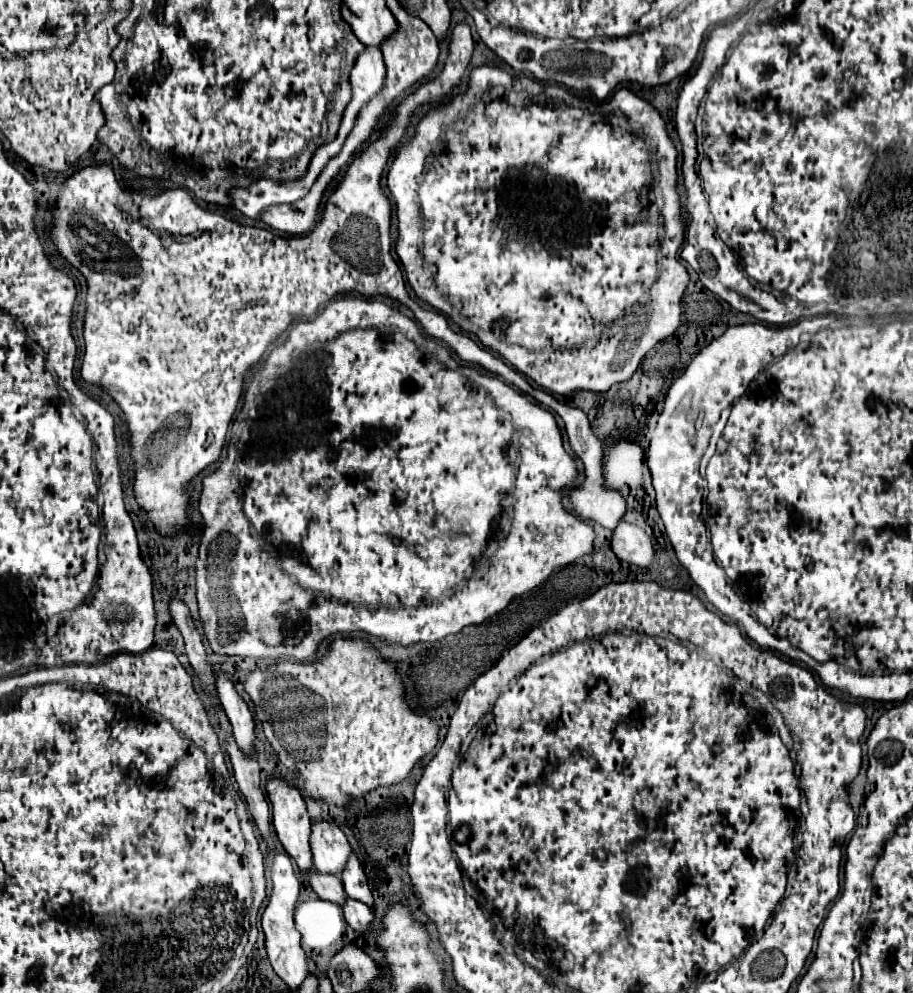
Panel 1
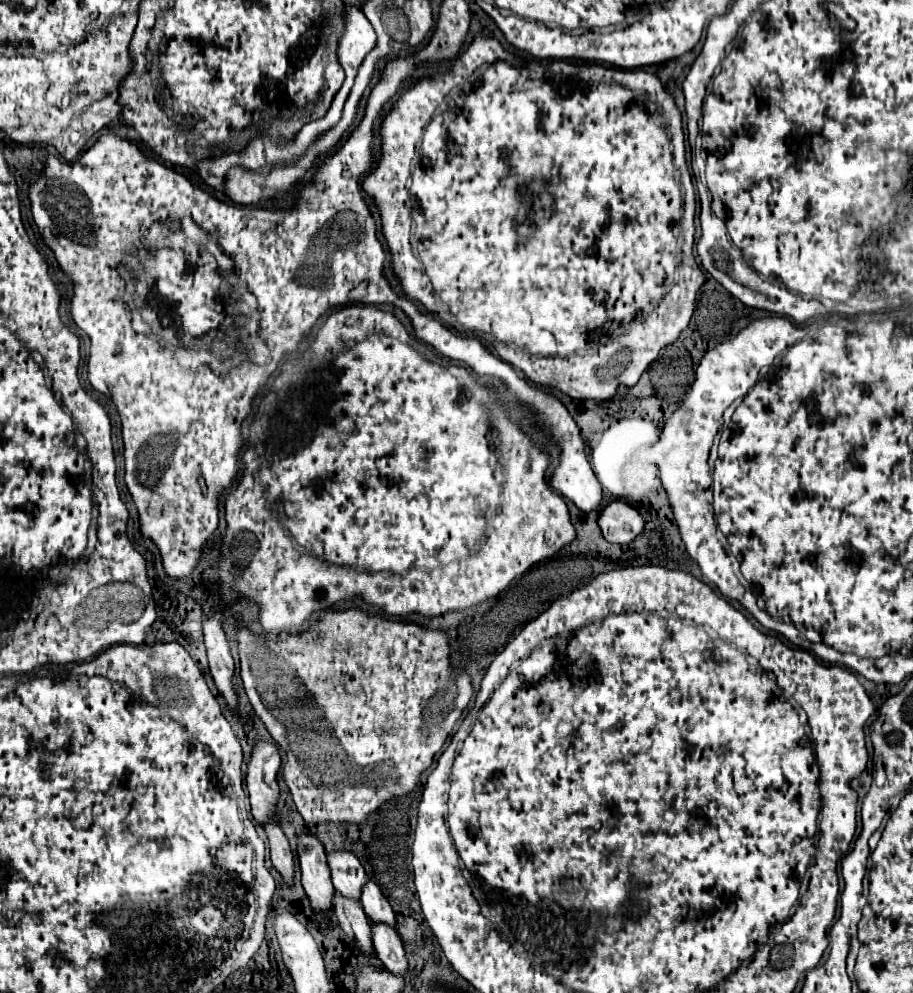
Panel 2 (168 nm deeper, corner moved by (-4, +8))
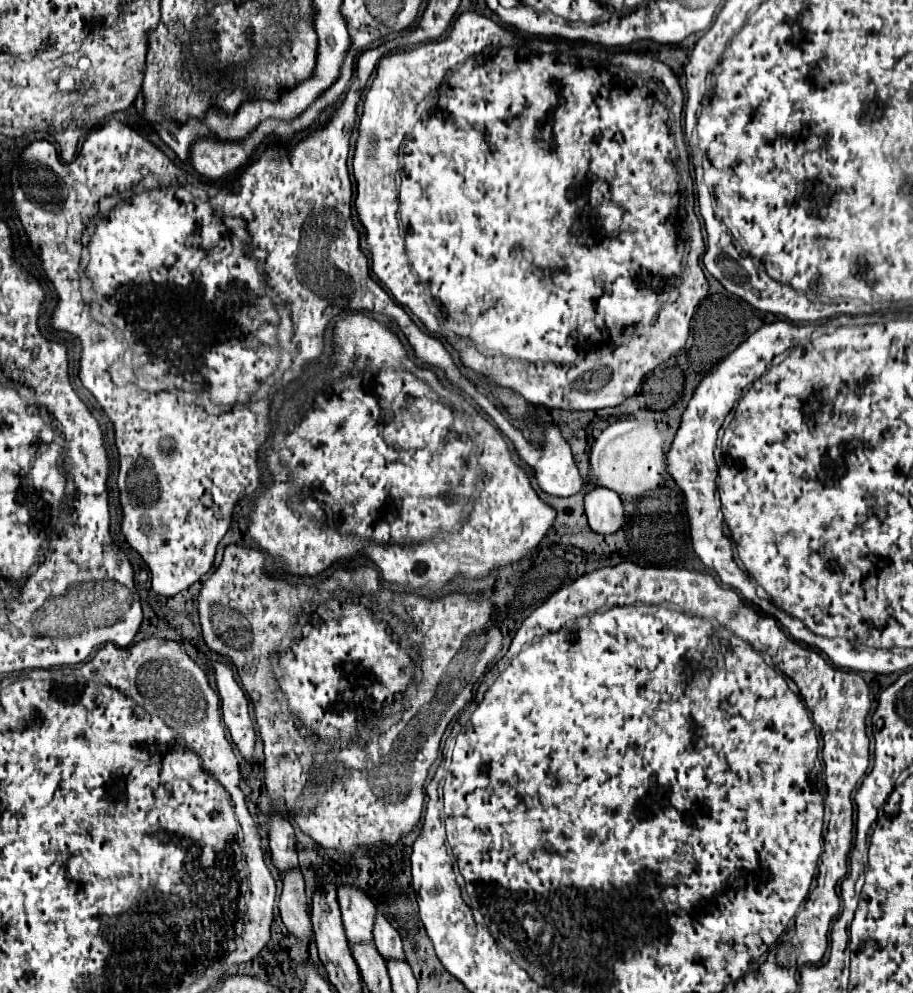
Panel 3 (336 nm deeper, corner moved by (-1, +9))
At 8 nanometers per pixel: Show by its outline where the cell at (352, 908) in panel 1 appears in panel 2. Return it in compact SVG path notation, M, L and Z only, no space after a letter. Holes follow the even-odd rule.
M370 923L372 925L372 943L378 959L384 963L384 967L396 975L406 975L408 961L404 957L404 947L402 941L396 933L386 923Z

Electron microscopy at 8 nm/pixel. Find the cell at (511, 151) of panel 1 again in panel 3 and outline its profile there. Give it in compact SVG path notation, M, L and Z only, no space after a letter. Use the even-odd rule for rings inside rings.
M473 10L459 14L445 40L385 56L365 94L353 174L357 182L355 210L365 228L371 270L389 288L393 298L425 324L428 332L441 334L455 346L463 366L481 372L497 386L519 392L531 404L559 410L581 412L619 406L629 396L635 396L649 372L665 364L685 346L695 308L709 292L701 266L705 252L701 224L697 216L687 217L685 208L685 194L689 191L684 189L693 189L694 200L695 192L689 172L690 154L679 120L683 107L684 95L677 76L669 66L649 54L639 56L625 52L625 56L609 56L591 44L569 42L565 52L565 48L557 44L501 28L491 18ZM627 62L641 62L641 72L635 72ZM493 92L497 92L497 100L501 100L501 108L497 108L497 124L501 124L501 128L497 128L497 132L493 132ZM493 156L497 156L497 172L501 172L497 180L493 180Z

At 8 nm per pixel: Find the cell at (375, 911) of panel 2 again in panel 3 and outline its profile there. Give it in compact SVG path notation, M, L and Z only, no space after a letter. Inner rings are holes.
M377 912L375 946L377 946L377 952L381 952L385 960L405 960L399 932L385 920L385 916L381 916L381 912Z

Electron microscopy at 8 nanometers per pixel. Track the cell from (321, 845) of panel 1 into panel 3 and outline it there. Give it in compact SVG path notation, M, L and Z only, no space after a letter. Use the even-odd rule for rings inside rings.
M339 888L339 904L343 914L343 926L349 944L373 942L375 924L375 904L359 888Z

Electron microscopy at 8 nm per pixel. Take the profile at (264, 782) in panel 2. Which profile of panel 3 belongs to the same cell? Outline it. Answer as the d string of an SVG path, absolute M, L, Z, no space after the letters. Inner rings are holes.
M275 814L271 816L269 824L269 848L271 848L271 858L275 868L285 874L291 872L293 868L299 870L299 860L297 860L297 850L295 850L295 834L287 818Z

